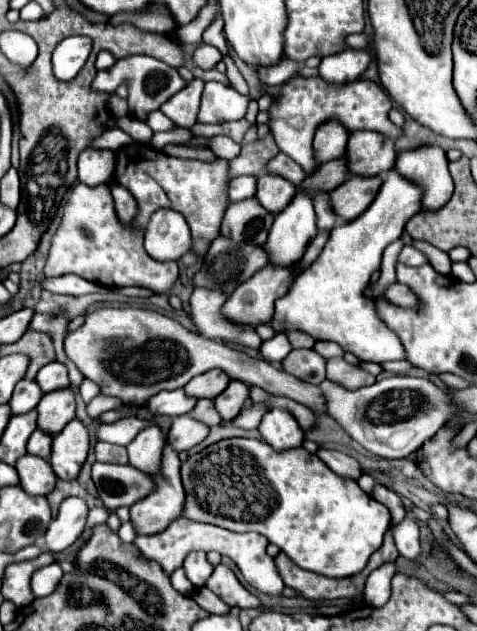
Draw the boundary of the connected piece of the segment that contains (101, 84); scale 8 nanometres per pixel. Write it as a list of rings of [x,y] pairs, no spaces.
[[[128,56],[118,60],[112,68],[102,70],[92,80],[92,90],[96,92],[114,92],[122,82],[128,82],[128,110],[138,120],[146,120],[146,116],[152,110],[158,110],[162,102],[166,102],[170,96],[174,96],[178,90],[184,88],[184,80],[176,72],[176,68],[166,66],[164,62],[152,58],[152,56]]]

